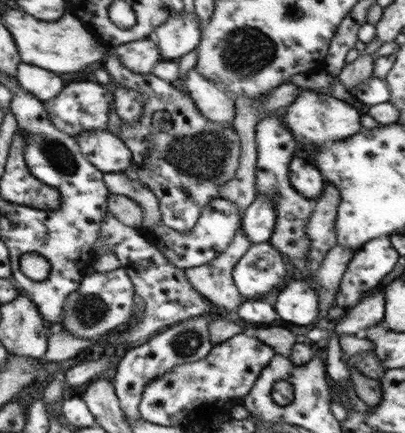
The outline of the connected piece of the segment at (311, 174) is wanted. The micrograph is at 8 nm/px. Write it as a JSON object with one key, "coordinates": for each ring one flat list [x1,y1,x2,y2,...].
{"coordinates":[[303,154,293,156,289,165,290,183,301,196,316,200,323,193,326,179]]}

